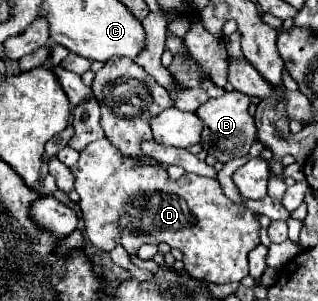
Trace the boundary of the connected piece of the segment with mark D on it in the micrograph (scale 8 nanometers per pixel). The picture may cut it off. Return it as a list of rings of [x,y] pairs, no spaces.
[[[106,138],[80,152],[72,174],[80,194],[86,238],[96,248],[112,250],[122,244],[128,254],[134,254],[142,244],[166,242],[184,252],[184,268],[194,278],[226,284],[248,276],[248,252],[260,244],[258,214],[226,198],[218,180],[198,174],[170,180],[164,166],[154,162],[142,166],[142,162],[122,158]]]

